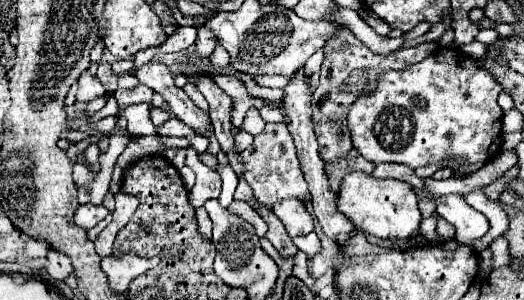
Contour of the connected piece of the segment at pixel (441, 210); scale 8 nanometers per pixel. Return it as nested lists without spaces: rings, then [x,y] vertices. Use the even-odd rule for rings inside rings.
[[[460,194],[436,196],[436,212],[456,228],[454,238],[466,246],[472,246],[472,242],[480,240],[490,228],[486,216],[468,206]]]

